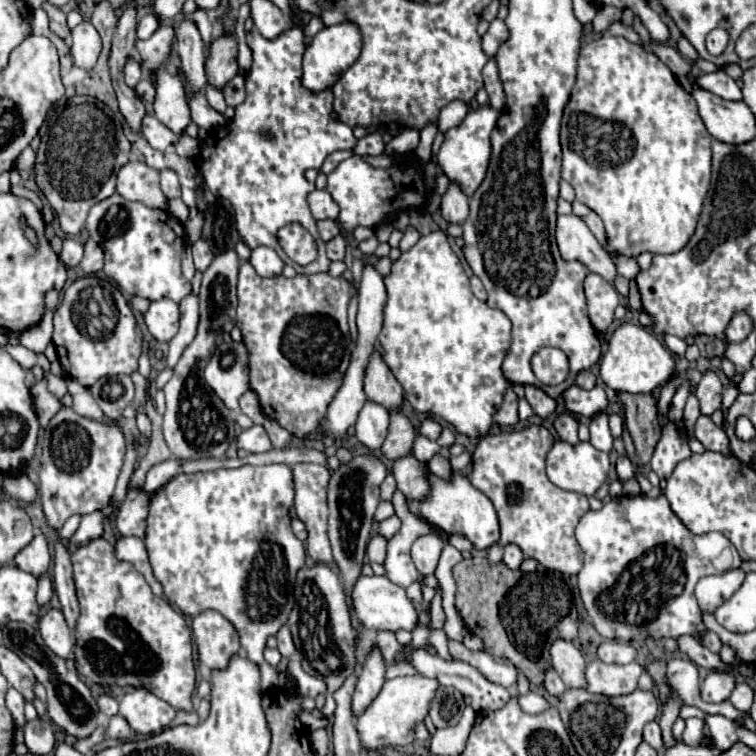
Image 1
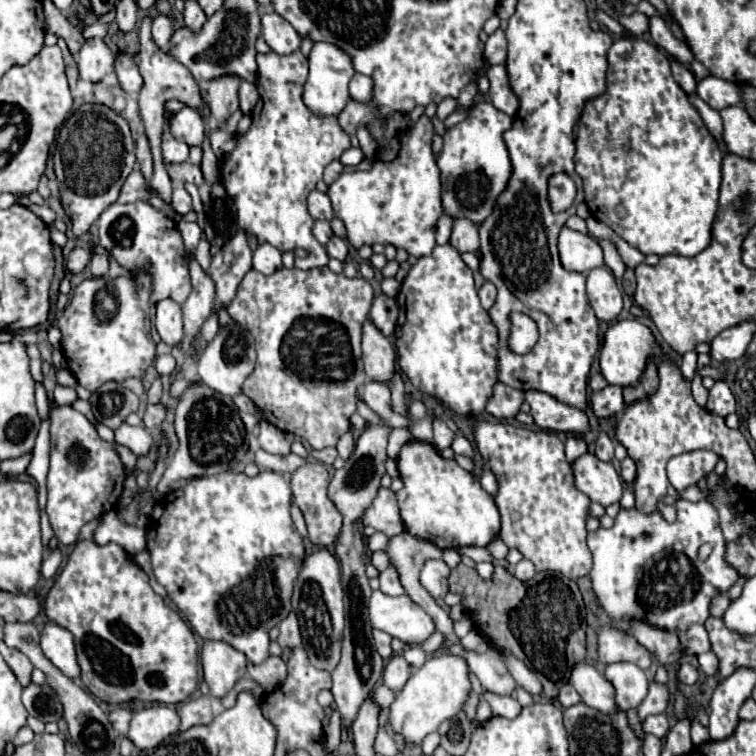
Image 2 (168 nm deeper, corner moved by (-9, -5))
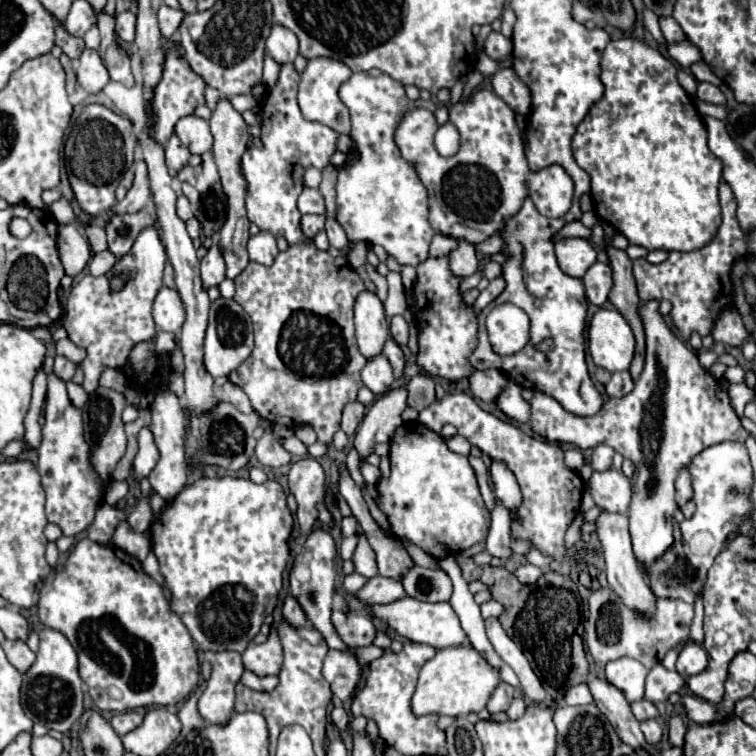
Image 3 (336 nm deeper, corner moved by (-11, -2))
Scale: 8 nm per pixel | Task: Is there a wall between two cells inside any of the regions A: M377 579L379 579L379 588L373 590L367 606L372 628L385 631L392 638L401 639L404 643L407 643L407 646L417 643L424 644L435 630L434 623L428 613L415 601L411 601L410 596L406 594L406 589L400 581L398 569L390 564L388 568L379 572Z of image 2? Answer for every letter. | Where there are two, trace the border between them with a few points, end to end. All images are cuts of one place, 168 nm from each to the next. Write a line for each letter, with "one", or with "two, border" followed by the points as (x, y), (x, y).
A: two, border (379, 587), (387, 594), (405, 594)

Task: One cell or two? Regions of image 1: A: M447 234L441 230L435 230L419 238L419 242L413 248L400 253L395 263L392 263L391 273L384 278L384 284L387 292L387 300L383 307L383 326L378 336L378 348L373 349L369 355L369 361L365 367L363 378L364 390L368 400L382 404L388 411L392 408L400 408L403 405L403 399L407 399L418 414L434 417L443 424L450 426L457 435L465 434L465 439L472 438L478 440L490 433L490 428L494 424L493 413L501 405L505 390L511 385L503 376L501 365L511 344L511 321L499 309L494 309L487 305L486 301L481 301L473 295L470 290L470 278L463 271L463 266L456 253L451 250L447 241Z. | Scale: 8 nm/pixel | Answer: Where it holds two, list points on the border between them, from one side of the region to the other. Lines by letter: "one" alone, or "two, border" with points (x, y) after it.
A: two, border (378, 347), (384, 363), (402, 387), (404, 397)

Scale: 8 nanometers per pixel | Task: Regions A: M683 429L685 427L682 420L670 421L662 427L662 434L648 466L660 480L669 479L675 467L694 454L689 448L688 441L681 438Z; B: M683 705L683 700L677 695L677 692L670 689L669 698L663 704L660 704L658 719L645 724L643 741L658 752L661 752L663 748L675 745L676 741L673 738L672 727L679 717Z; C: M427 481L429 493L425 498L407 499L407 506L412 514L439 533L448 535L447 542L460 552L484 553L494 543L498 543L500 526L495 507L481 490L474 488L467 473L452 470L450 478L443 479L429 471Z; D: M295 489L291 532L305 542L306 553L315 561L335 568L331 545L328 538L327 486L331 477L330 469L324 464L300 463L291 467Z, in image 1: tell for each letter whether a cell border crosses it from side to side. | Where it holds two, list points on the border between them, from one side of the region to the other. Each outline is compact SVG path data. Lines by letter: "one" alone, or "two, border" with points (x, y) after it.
A: one
B: two, border (657, 720), (661, 734), (664, 747)
C: two, border (448, 535), (459, 534), (465, 536), (476, 551)
D: two, border (293, 514), (305, 526), (307, 532), (305, 541)

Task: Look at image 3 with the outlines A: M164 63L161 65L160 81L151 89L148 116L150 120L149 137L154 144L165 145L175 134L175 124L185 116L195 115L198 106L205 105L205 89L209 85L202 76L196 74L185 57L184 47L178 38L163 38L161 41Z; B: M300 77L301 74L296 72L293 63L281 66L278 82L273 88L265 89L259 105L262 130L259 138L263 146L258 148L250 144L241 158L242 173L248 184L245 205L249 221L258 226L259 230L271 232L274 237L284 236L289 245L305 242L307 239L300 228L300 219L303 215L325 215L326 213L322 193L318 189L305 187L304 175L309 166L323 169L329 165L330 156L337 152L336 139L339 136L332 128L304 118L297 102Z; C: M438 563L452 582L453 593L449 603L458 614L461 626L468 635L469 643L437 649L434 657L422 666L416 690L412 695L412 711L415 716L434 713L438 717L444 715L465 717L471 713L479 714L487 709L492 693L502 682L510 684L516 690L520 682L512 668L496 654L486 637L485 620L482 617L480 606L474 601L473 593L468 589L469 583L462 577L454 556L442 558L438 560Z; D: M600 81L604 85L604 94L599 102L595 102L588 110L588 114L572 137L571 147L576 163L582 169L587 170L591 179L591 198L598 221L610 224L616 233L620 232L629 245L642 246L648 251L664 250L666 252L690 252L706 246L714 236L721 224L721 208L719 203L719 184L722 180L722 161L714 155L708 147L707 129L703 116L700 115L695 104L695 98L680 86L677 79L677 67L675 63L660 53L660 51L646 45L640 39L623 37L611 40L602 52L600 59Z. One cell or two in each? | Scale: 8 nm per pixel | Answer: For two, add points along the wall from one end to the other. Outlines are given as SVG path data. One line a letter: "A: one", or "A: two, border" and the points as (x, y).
A: one
B: two, border (305, 187), (300, 191), (296, 199), (296, 208), (302, 215)
C: two, border (468, 644), (477, 649), (497, 669), (503, 681)
D: one

